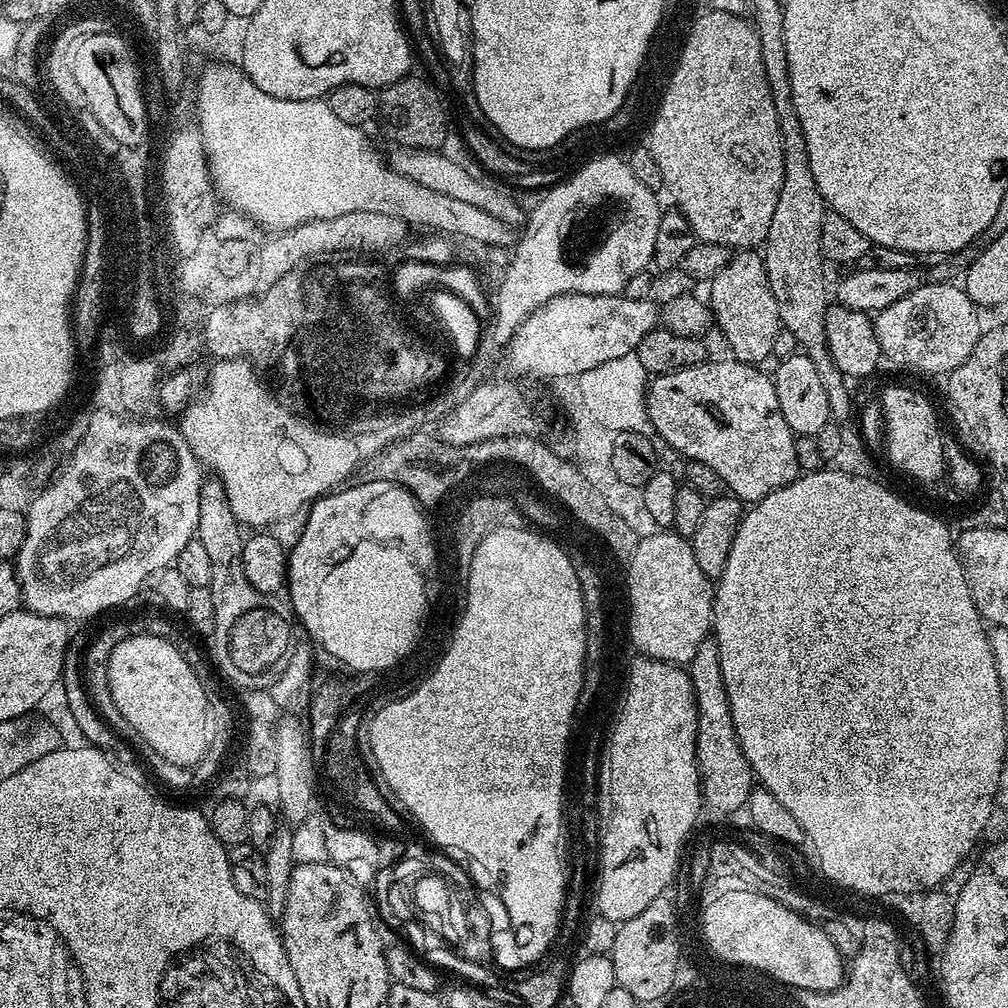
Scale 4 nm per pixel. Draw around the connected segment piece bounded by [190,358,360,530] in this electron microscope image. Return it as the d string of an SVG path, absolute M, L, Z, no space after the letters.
M247 359L216 360L213 365L212 377L208 380L208 404L212 407L212 417L208 424L201 426L196 437L191 437L190 443L201 461L216 471L213 472L215 479L222 482L230 510L234 510L241 525L252 527L252 530L271 529L272 525L287 521L287 516L294 515L299 508L307 509L313 501L345 483L343 480L355 470L360 460L360 448L351 435L313 426L281 403L273 393L272 397L256 377L257 369Z

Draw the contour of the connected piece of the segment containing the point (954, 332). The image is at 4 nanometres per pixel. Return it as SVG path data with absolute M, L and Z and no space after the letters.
M925 282L904 298L898 298L894 306L875 313L878 346L887 363L889 360L916 372L943 377L962 366L970 358L970 350L978 346L982 335L979 315L975 302L964 293L963 287L955 288L952 282Z

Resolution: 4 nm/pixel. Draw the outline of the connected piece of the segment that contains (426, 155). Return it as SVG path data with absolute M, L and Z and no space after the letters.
M399 146L391 149L390 163L398 174L418 182L420 186L427 186L429 190L434 190L434 194L447 194L449 198L455 198L466 202L470 206L478 206L478 210L491 210L495 217L506 221L509 225L521 221L520 208L503 192L500 188L495 188L492 184L487 184L484 180L479 180L468 168L463 168L456 160L451 160L448 156L443 156L443 151L430 148L402 148Z

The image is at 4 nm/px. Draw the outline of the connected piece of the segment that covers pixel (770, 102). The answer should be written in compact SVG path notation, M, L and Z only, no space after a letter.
M708 16L708 19L696 25L695 32L688 42L688 49L684 52L683 63L673 69L667 80L667 87L662 98L662 110L659 120L652 132L646 136L650 142L652 160L660 171L660 180L668 187L675 207L690 222L697 241L701 244L714 242L733 250L752 250L763 245L766 234L770 230L770 221L774 219L774 209L778 206L778 194L782 194L782 134L778 130L778 110L774 110L774 98L770 94L770 86L766 82L766 70L762 66L762 46L758 42L758 34L751 23L741 24L730 16Z

